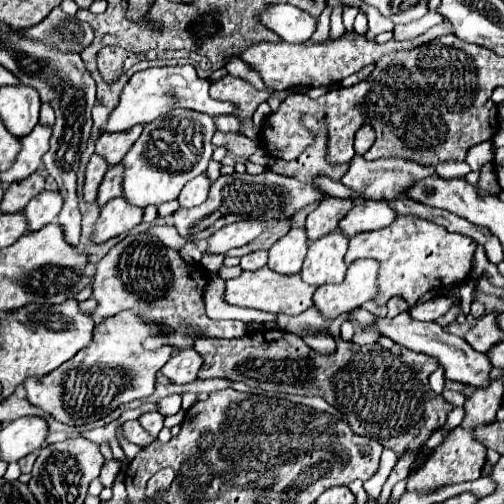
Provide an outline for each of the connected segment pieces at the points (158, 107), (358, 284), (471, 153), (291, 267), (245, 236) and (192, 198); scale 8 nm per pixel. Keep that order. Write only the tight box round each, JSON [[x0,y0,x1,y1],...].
[[100,64,234,134],[314,260,376,320],[466,142,492,170],[268,228,308,276],[206,220,266,256],[178,174,210,208]]

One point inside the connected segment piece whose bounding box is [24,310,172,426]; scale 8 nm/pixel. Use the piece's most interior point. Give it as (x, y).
(114, 370)

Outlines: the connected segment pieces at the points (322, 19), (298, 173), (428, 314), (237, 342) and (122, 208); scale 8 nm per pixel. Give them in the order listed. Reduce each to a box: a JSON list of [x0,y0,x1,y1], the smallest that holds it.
[[304,6,332,44],[268,115,350,182],[408,296,452,322],[194,330,454,458],[90,196,142,244]]

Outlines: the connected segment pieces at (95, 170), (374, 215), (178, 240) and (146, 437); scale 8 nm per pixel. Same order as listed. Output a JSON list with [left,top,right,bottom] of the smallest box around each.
[[82,156,108,202],[340,200,396,238],[150,225,187,250],[124,420,156,448]]

